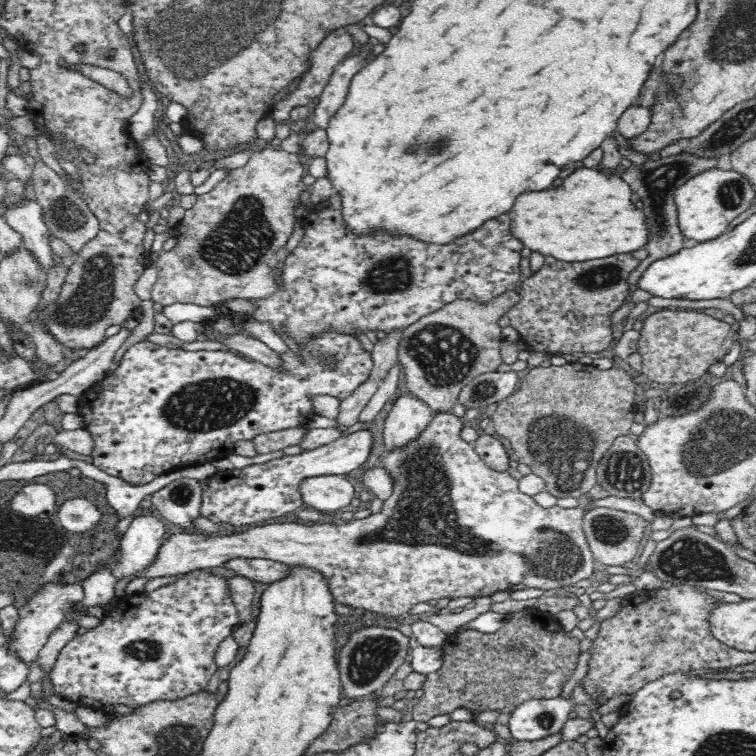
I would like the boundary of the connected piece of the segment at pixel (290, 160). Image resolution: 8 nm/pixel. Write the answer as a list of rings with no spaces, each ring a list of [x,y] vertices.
[[[270,148],[260,150],[260,152],[254,152],[245,166],[228,170],[226,177],[222,181],[215,184],[210,192],[198,196],[191,207],[185,210],[183,219],[177,226],[177,229],[173,230],[172,236],[176,238],[176,244],[170,251],[162,250],[159,254],[156,263],[158,267],[158,280],[154,282],[151,300],[162,304],[163,307],[175,302],[181,302],[197,304],[198,306],[216,307],[218,309],[227,300],[244,298],[244,300],[253,302],[253,300],[276,294],[279,286],[274,279],[274,273],[272,273],[273,256],[279,248],[285,246],[288,237],[294,230],[294,226],[296,226],[296,222],[299,221],[294,216],[294,208],[299,203],[300,192],[307,188],[302,181],[302,178],[306,174],[308,174],[307,161],[303,156],[290,154],[290,152],[285,152],[282,149],[272,150]]]

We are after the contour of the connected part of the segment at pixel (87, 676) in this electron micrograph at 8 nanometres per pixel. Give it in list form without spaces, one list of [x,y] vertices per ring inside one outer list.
[[[203,569],[184,574],[176,582],[149,593],[126,594],[116,599],[99,626],[72,638],[58,653],[56,662],[47,672],[54,692],[77,706],[89,706],[111,714],[114,704],[144,706],[150,702],[186,698],[204,690],[219,669],[214,654],[220,643],[233,634],[236,624],[241,623],[229,582],[228,578]]]

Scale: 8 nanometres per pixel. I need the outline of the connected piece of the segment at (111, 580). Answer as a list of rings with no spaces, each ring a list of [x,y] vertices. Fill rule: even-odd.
[[[100,568],[91,576],[88,576],[80,584],[85,592],[83,598],[84,606],[101,606],[110,600],[113,600],[114,588],[116,588],[117,579],[113,576],[111,569]]]

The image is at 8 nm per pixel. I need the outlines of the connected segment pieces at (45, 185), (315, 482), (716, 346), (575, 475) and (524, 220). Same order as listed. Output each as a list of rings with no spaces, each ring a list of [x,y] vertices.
[[[38,164],[36,168],[33,168],[31,180],[36,201],[40,203],[42,213],[44,213],[44,225],[48,227],[48,233],[52,237],[64,240],[75,256],[88,240],[92,240],[98,234],[100,230],[98,217],[92,213],[88,203],[74,191],[74,188],[47,165]]]
[[[345,475],[312,476],[304,478],[298,491],[302,505],[311,507],[319,513],[334,513],[347,507],[358,495],[359,484]]]
[[[669,308],[644,319],[639,333],[637,352],[642,356],[641,372],[650,381],[664,385],[700,380],[712,364],[722,362],[737,334],[729,323],[706,315],[701,310],[672,311]]]
[[[566,363],[548,367],[532,367],[520,380],[519,388],[491,408],[491,426],[510,442],[510,448],[518,460],[530,467],[546,483],[545,490],[559,498],[588,499],[588,491],[597,484],[598,463],[612,441],[629,432],[634,420],[634,394],[640,391],[630,374],[624,369],[612,367],[598,369],[595,365]]]
[[[578,168],[560,186],[520,194],[512,208],[511,233],[524,247],[564,262],[634,252],[648,240],[644,212],[632,204],[630,186],[616,176],[608,178],[588,168]]]

